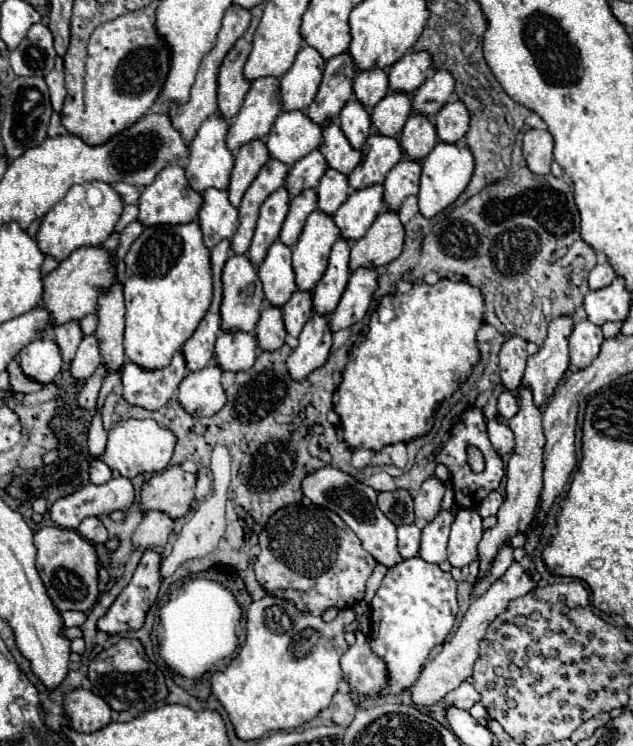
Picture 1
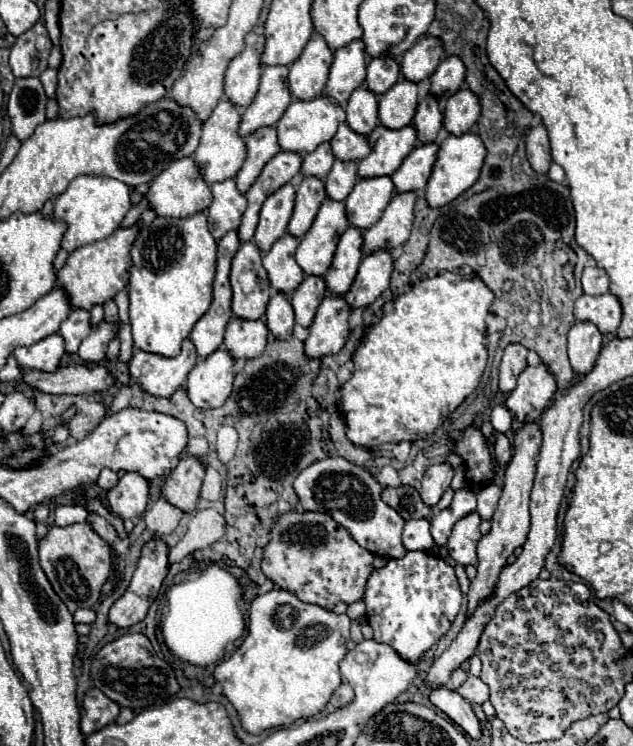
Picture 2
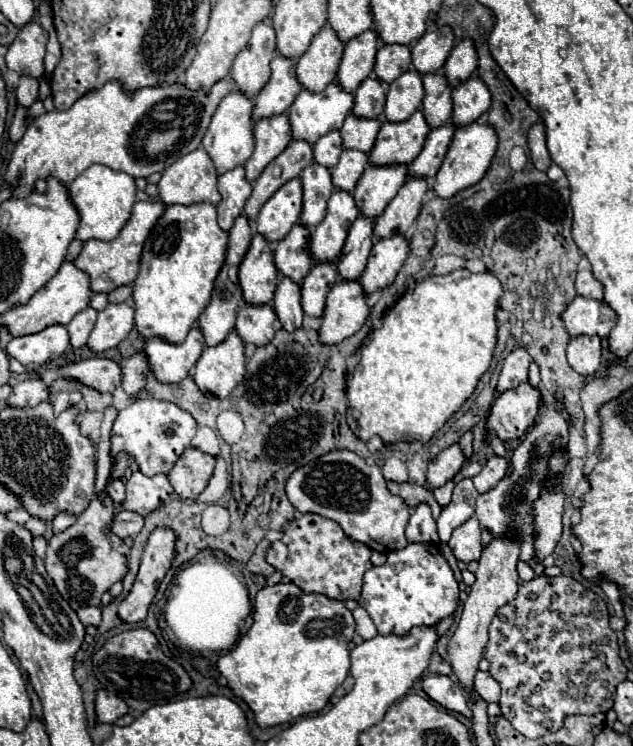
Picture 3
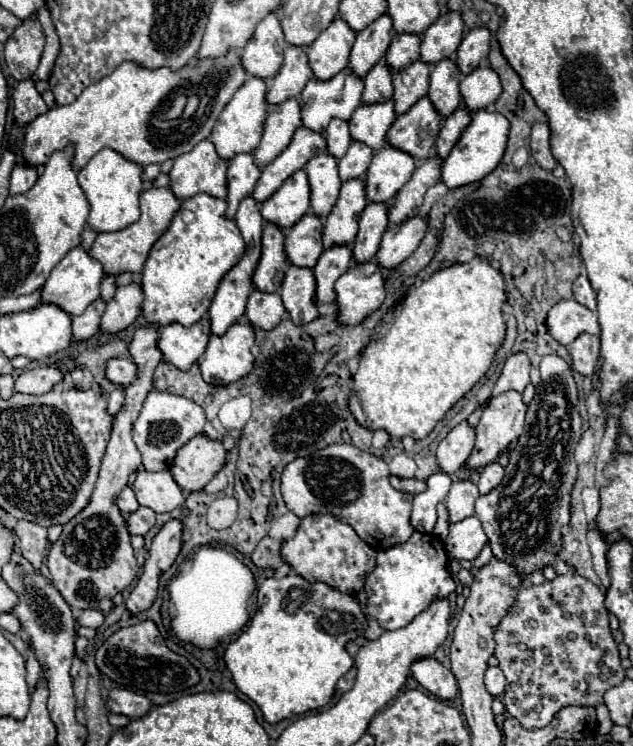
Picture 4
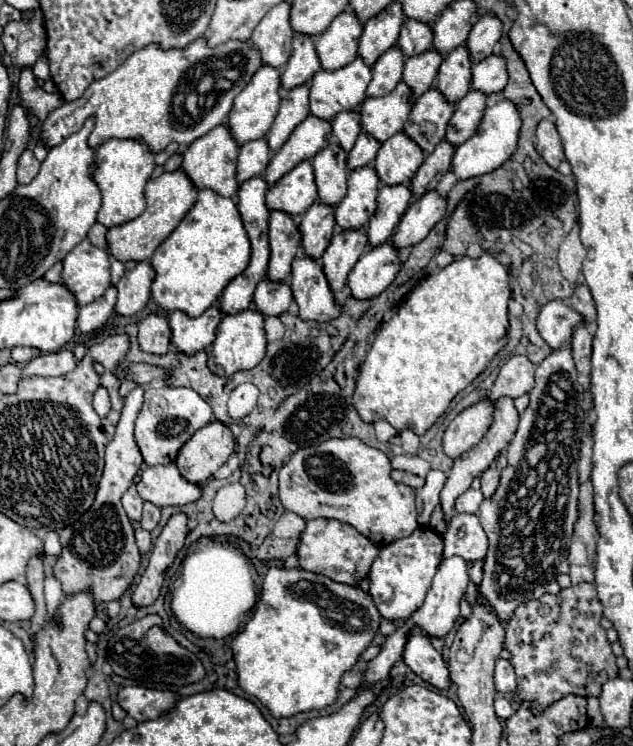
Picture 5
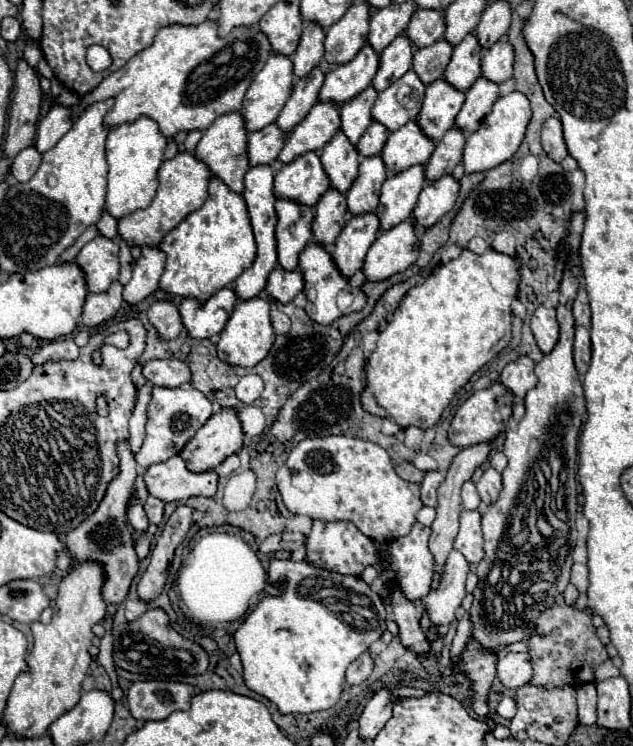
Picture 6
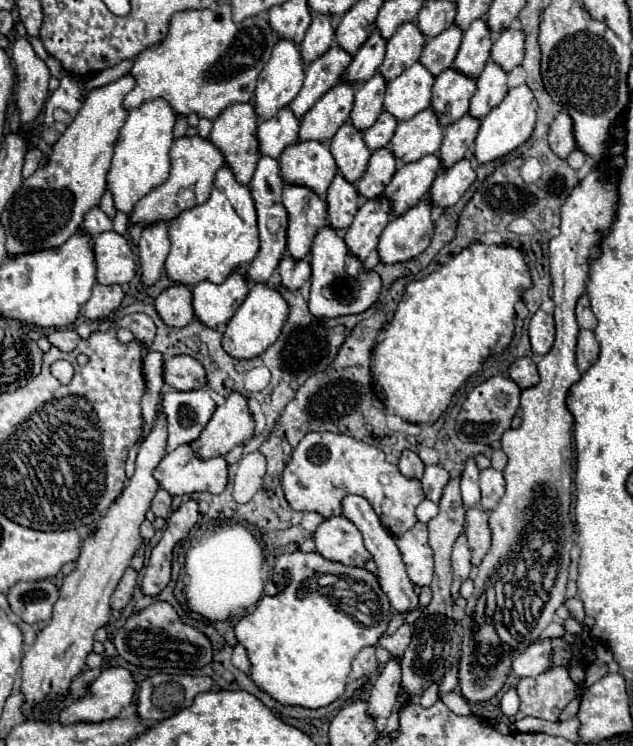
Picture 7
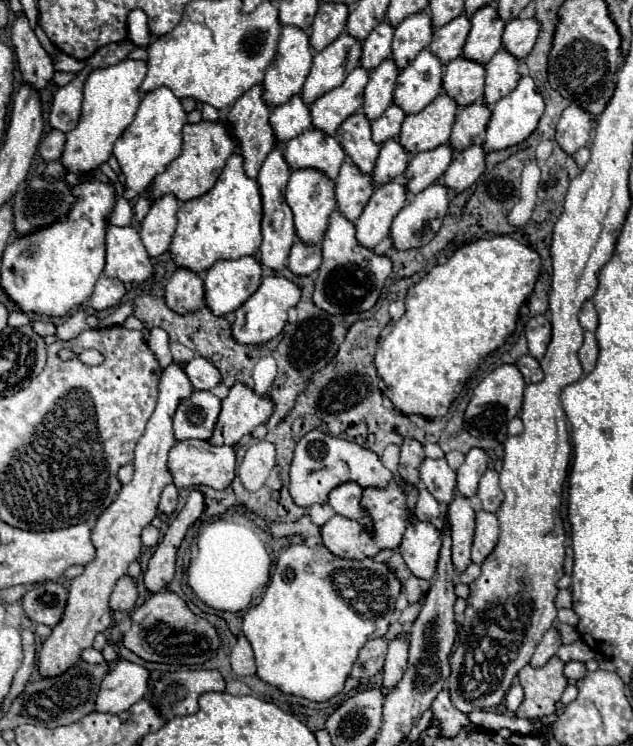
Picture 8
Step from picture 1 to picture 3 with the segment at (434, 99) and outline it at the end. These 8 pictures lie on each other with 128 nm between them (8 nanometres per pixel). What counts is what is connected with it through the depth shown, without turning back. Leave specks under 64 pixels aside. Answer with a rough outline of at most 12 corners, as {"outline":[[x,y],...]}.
{"outline":[[466,38],[456,44],[444,64],[456,88],[476,72],[478,54]]}

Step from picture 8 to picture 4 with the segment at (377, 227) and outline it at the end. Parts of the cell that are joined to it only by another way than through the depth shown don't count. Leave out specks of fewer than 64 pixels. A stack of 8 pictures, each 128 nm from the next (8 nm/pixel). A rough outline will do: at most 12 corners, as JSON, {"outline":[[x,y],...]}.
{"outline":[[330,246],[314,266],[316,302],[336,298],[334,282],[354,266],[352,248]]}

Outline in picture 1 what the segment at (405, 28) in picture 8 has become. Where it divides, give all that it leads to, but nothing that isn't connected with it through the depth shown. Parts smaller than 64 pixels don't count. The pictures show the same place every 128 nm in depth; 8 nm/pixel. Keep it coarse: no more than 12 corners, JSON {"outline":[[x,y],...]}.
{"outline":[[356,98],[338,120],[354,148],[372,132],[370,112]]}

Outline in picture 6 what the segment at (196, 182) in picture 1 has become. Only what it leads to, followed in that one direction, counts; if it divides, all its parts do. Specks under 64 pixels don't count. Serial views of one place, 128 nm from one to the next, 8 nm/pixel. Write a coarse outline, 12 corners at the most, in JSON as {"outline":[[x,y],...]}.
{"outline":[[276,52],[244,98],[248,132],[278,118],[292,92],[292,60]]}

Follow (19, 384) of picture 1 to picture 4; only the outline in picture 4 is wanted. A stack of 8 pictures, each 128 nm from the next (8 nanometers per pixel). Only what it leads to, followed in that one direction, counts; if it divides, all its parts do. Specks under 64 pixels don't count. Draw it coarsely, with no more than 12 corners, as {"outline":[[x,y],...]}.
{"outline":[[128,358],[106,364],[106,376],[126,388],[138,378],[138,368]]}

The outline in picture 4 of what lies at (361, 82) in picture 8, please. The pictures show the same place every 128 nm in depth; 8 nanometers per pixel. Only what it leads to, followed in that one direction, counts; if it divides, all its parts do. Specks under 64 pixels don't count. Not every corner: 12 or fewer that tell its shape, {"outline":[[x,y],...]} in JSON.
{"outline":[[300,126],[262,168],[252,196],[270,198],[296,170],[326,152],[324,134]]}

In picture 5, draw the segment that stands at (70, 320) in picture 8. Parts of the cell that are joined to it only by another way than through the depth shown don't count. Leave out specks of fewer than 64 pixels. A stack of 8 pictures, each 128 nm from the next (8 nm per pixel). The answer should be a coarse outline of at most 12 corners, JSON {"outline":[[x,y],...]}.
{"outline":[[72,350],[32,358],[22,378],[62,376],[76,368]]}

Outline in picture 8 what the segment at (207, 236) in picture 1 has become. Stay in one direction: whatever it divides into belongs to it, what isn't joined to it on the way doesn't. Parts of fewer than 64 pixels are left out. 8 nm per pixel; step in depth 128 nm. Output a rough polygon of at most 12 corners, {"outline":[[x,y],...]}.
{"outline":[[300,94],[272,110],[270,122],[282,144],[312,128]]}

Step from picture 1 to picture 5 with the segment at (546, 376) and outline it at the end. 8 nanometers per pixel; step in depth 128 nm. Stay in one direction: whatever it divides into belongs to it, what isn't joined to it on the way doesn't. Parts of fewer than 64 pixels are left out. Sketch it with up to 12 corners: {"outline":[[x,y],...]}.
{"outline":[[496,400],[494,422],[472,450],[454,460],[442,492],[444,522],[472,480],[512,442],[518,412]]}

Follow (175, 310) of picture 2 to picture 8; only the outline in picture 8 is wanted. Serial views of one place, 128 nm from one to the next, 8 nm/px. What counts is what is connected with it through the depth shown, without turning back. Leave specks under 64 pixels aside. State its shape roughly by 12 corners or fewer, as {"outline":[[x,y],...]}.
{"outline":[[232,154],[186,200],[170,252],[204,272],[262,244],[262,196]]}

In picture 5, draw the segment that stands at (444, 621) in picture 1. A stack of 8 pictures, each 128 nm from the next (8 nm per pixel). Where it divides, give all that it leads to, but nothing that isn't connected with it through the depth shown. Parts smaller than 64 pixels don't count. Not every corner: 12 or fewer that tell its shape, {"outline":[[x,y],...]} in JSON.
{"outline":[[428,526],[380,548],[370,594],[388,620],[410,618],[442,562]]}

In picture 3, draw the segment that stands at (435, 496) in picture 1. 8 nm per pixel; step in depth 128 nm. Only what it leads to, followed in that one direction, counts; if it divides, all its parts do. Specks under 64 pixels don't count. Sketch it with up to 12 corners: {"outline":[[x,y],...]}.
{"outline":[[460,444],[444,448],[428,466],[428,486],[438,488],[460,472]]}

